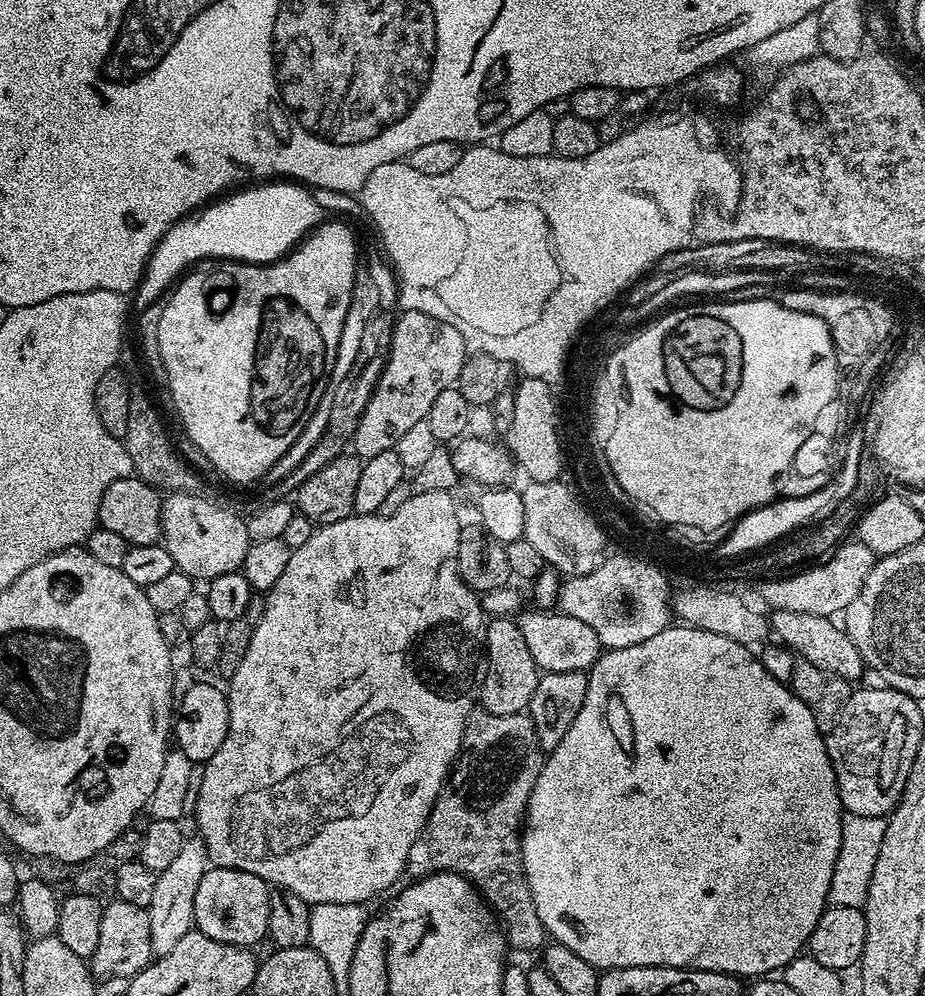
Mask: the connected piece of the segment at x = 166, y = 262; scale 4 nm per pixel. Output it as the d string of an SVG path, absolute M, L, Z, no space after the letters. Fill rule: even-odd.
M294 182L267 184L251 187L254 189L240 192L226 200L219 199L202 211L173 224L156 244L148 260L144 277L132 296L133 307L141 312L159 299L186 269L197 262L214 259L272 263L287 255L308 232L323 221L322 206L307 187Z

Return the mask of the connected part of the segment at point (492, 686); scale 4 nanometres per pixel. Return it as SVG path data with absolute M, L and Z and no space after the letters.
M492 618L487 621L486 663L484 665L484 683L480 685L479 703L483 711L498 714L518 714L527 709L534 698L534 690L542 675L536 667L530 649L522 638L519 623L512 618Z

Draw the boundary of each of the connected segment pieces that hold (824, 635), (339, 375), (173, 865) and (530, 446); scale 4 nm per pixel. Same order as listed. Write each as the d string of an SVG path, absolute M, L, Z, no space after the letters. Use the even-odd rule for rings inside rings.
M798 610L773 611L770 616L770 628L774 636L786 647L793 648L800 655L799 659L803 663L818 666L818 670L827 672L829 676L840 676L843 680L855 682L866 672L866 665L860 656L858 646L831 616L802 614Z
M357 265L355 290L352 291L350 310L347 311L346 322L343 323L342 338L339 340L338 354L335 356L335 365L332 369L329 369L329 384L323 392L322 398L319 400L316 415L307 424L306 429L299 435L299 438L292 443L290 450L288 450L262 478L265 487L273 485L275 482L283 481L286 474L290 474L290 471L294 470L294 467L298 466L303 458L306 458L310 450L317 445L323 431L326 430L327 423L330 422L331 407L334 406L336 385L352 372L352 368L356 364L356 360L360 354L361 343L364 340L365 327L376 314L379 305L378 286L374 285L374 280L370 278L367 265Z
M199 838L185 839L178 858L166 866L156 877L154 898L150 902L148 917L150 918L150 946L153 957L165 956L174 950L174 946L194 928L194 894L198 890L198 882L202 874L208 871L210 861L204 848L204 841Z
M533 378L521 379L520 385L515 385L515 413L512 429L506 439L512 443L510 453L513 461L528 475L533 484L561 479L557 473L559 468L559 453L556 451L555 425L553 424L552 397L545 383Z

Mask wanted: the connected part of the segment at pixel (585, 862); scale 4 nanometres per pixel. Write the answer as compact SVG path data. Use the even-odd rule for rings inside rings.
M669 626L662 634L654 634L654 638L646 638L646 642L638 642L638 646L610 648L601 651L600 656L588 669L588 685L586 686L586 702L582 702L582 710L578 710L578 718L570 722L570 730L562 734L562 742L547 753L544 765L538 774L538 782L534 782L534 790L530 790L528 807L524 814L520 853L524 877L530 886L530 894L534 898L534 910L538 910L538 918L542 922L545 933L555 943L566 946L578 954L578 958L586 958L598 970L609 968L697 968L699 972L725 972L741 978L764 978L769 974L779 973L790 961L797 959L805 951L814 926L818 926L818 918L825 908L829 907L830 878L834 878L834 866L838 862L838 850L842 846L842 822L845 810L840 805L838 782L834 778L834 766L828 757L828 746L825 733L821 732L818 722L814 722L814 714L810 714L810 706L802 702L792 693L791 687L784 684L755 656L753 649L746 644L739 644L730 638L722 638L722 634L710 634L710 630L690 628L687 626Z

